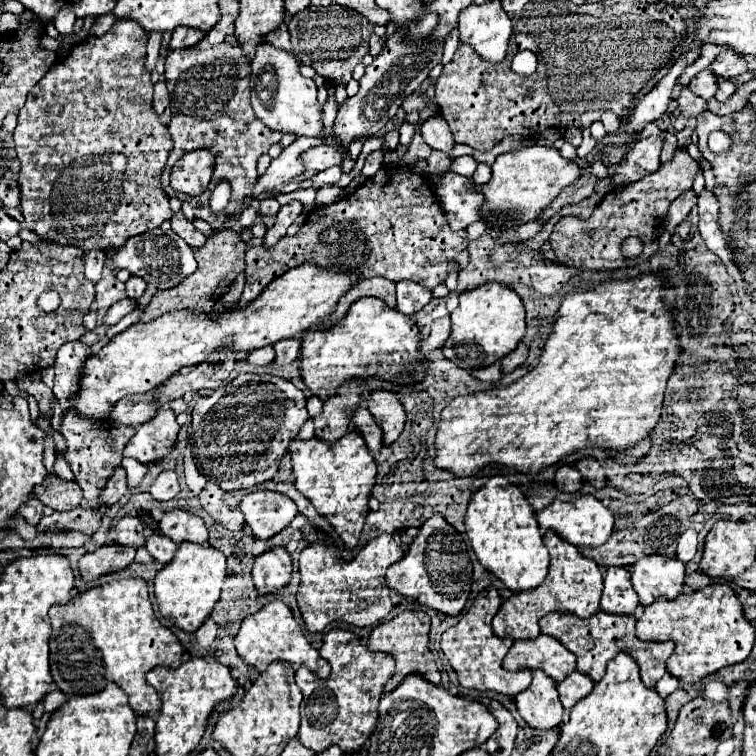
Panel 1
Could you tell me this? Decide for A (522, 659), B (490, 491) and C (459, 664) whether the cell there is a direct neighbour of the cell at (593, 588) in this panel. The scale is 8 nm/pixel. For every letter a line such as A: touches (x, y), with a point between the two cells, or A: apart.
A: touches (527, 639)
B: touches (547, 568)
C: touches (493, 630)

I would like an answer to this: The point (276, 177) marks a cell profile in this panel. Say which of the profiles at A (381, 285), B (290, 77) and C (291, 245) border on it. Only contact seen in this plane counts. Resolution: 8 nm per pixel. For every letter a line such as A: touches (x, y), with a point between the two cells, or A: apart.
A: apart
B: touches (309, 136)
C: apart

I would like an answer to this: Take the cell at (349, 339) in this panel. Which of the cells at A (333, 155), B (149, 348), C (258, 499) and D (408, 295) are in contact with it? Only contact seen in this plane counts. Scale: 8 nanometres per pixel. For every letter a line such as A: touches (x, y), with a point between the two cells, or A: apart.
A: apart
B: touches (310, 329)
C: apart
D: touches (403, 313)

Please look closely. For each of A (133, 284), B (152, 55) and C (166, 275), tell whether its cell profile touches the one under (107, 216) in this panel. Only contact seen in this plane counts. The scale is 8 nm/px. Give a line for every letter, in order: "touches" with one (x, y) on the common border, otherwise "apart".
A: apart
B: touches (145, 55)
C: touches (133, 236)

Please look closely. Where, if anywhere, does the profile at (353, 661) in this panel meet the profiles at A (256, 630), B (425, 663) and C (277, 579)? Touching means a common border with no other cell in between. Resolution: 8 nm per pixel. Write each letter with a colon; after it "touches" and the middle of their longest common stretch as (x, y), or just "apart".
A: touches (313, 671)
B: touches (388, 654)
C: apart

